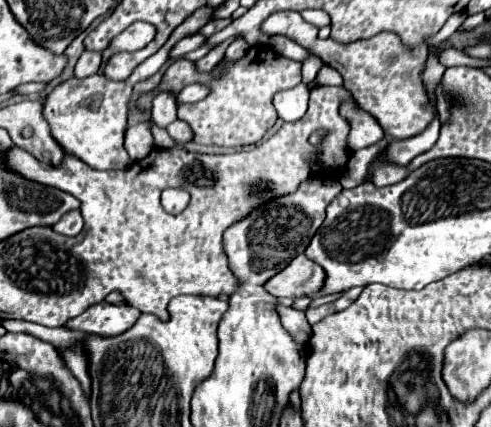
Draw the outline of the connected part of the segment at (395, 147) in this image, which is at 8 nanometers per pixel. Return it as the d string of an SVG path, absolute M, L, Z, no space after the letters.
M435 117L429 129L425 129L425 133L419 133L417 137L405 141L391 141L391 145L385 149L385 159L395 165L409 165L409 161L413 161L417 155L429 151L435 145L439 137L439 127L439 117Z

